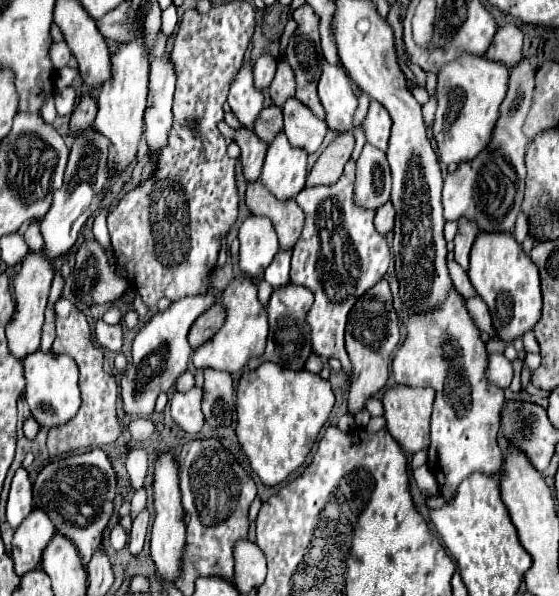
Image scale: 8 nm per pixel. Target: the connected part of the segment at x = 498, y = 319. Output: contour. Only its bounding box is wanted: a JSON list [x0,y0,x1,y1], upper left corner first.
[468,233,542,343]

